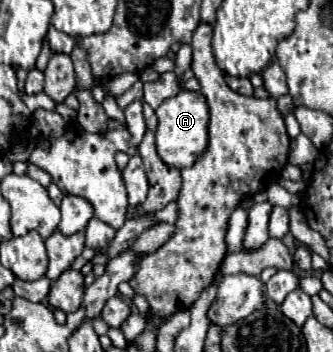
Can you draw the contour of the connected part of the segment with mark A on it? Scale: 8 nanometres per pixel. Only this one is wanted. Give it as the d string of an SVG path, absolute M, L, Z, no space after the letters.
M179 91L175 97L165 99L159 109L155 111L159 119L157 127L157 153L163 159L163 163L183 169L191 167L195 159L205 151L207 147L207 123L209 123L209 111L207 111L207 101L201 93L193 91Z

